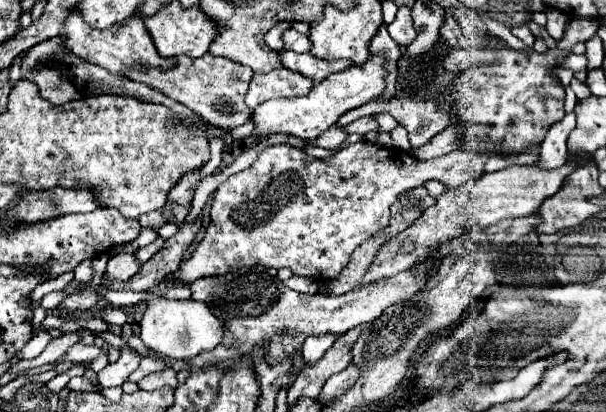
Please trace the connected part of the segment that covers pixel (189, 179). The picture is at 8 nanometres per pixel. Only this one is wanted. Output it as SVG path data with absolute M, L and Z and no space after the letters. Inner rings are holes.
M199 171L187 173L185 177L181 177L181 181L169 193L169 203L175 201L175 203L181 203L181 205L187 205L189 199L193 197L197 185L199 185Z

